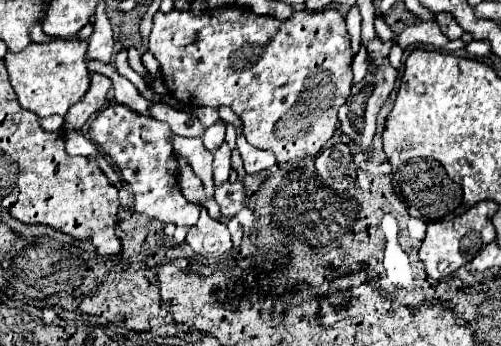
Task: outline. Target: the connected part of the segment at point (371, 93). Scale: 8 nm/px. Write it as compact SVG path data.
M367 58L367 76L351 88L351 94L347 98L347 104L343 104L339 108L341 132L347 134L351 140L355 140L363 150L369 150L371 148L371 140L375 136L375 116L377 116L381 104L391 94L391 90L395 86L395 78L397 78L397 70L389 64L387 58L379 66L371 58Z

